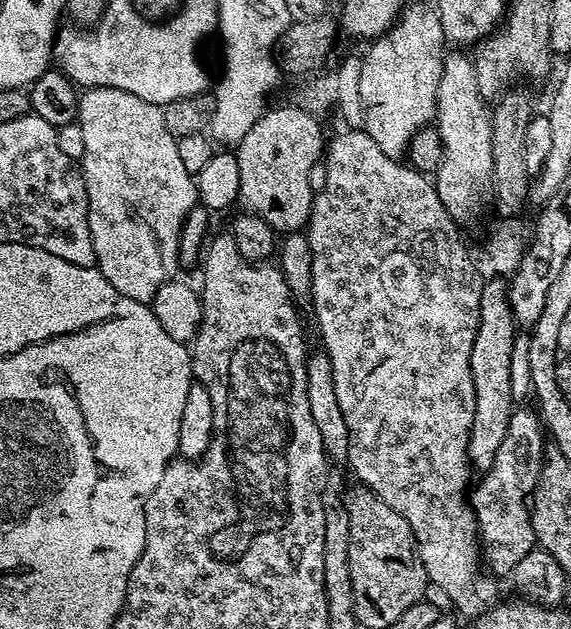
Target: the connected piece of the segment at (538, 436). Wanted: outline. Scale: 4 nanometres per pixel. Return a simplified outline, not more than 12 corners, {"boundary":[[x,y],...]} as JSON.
{"boundary":[[516,408],[472,488],[486,568],[536,548],[530,497],[547,457],[536,410]]}

